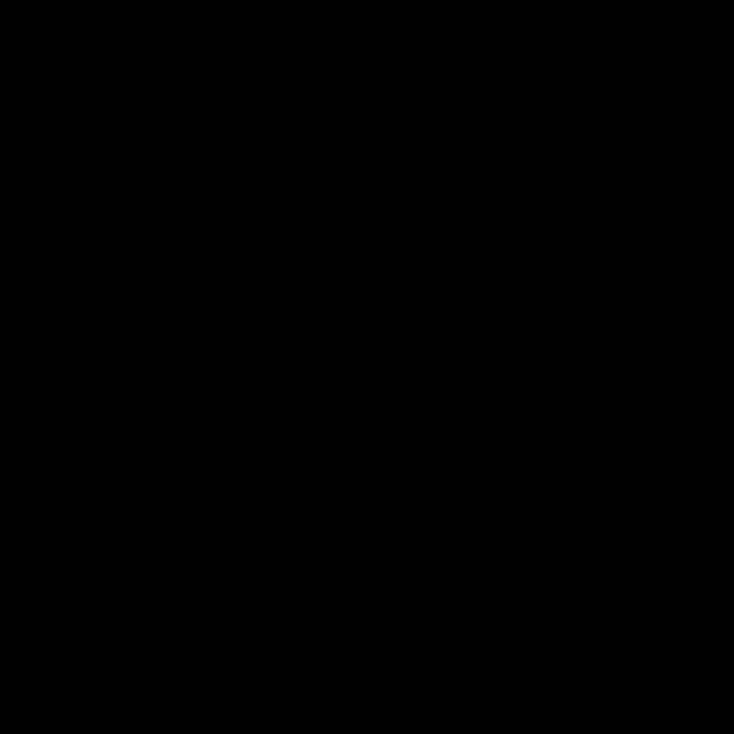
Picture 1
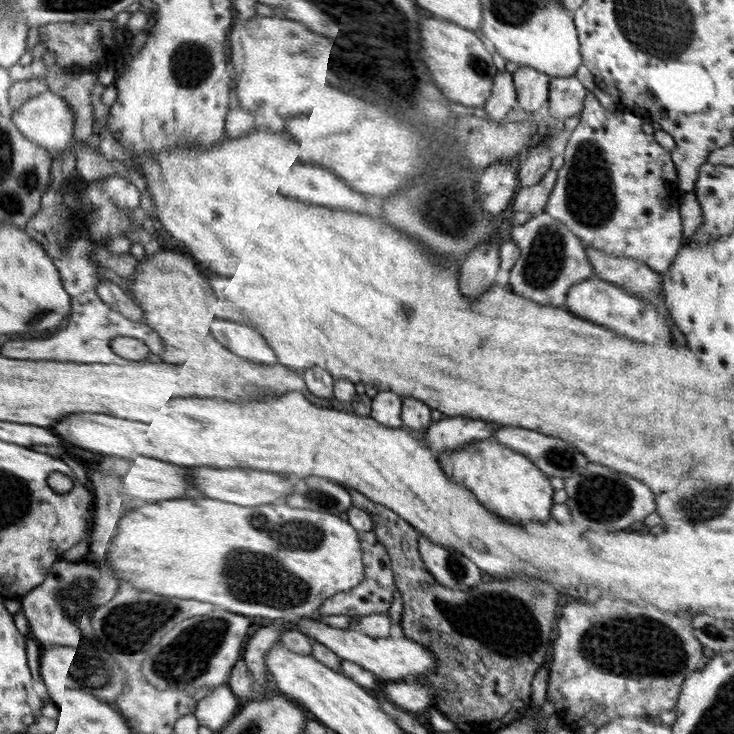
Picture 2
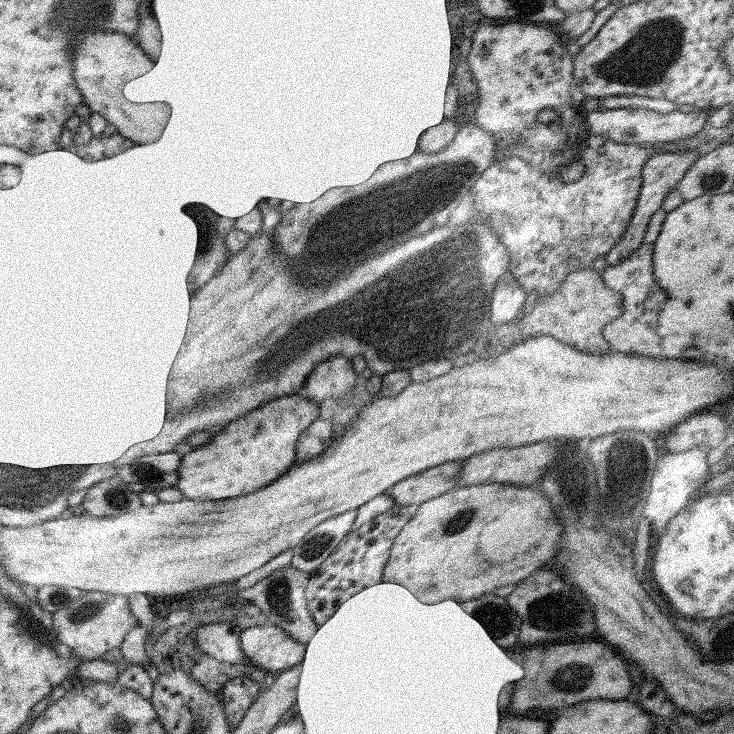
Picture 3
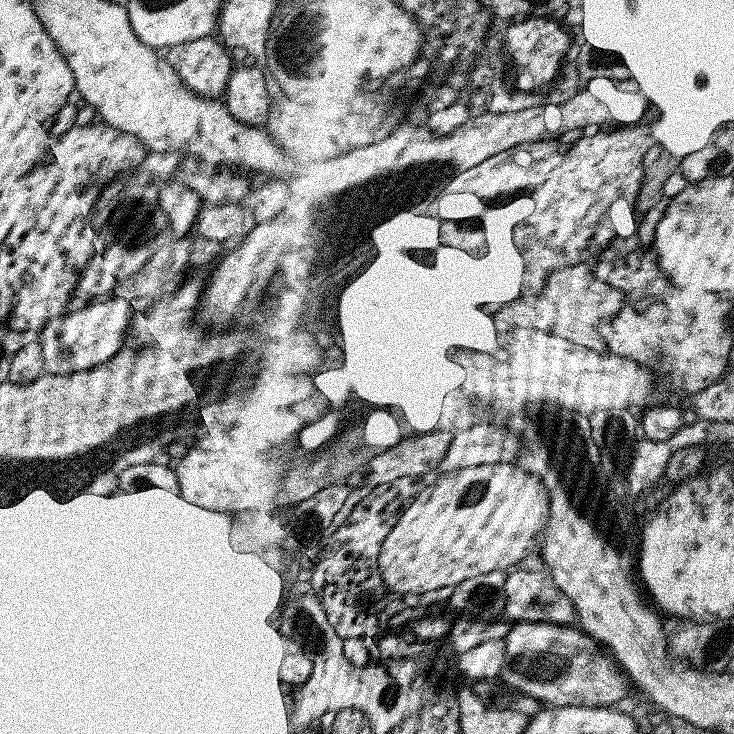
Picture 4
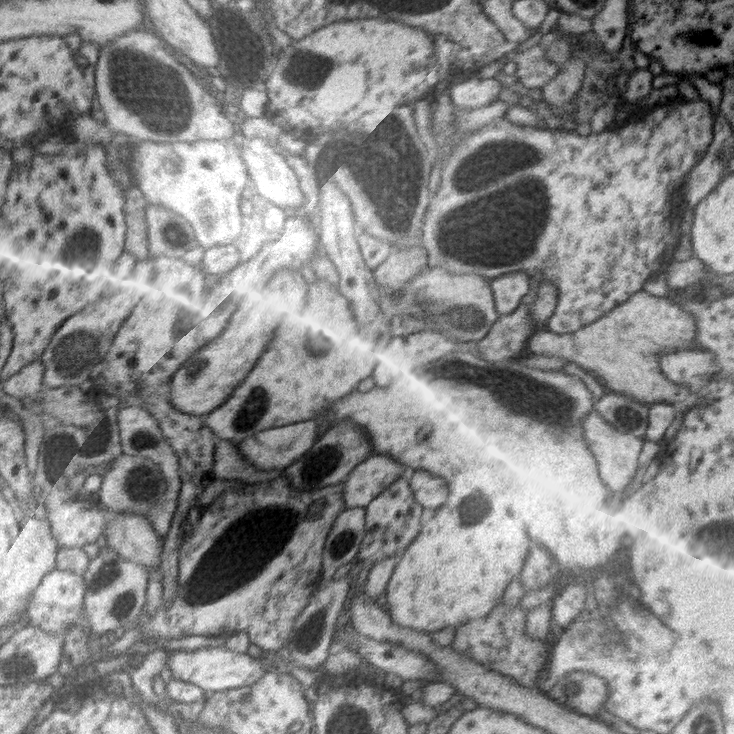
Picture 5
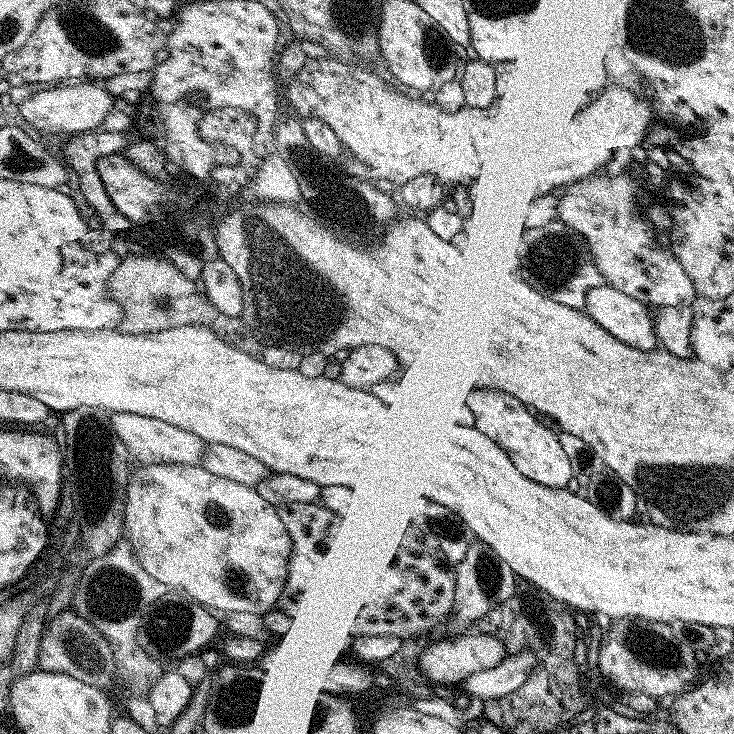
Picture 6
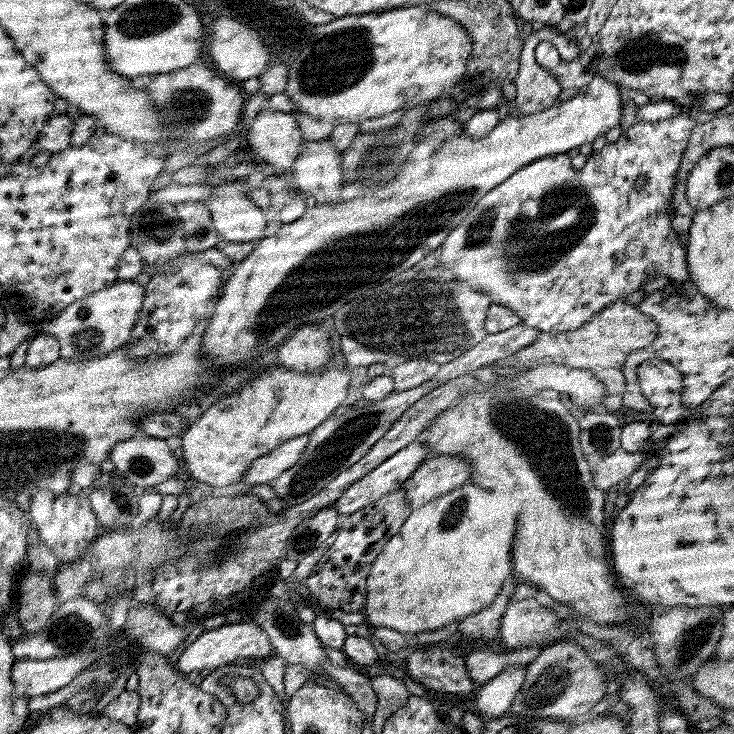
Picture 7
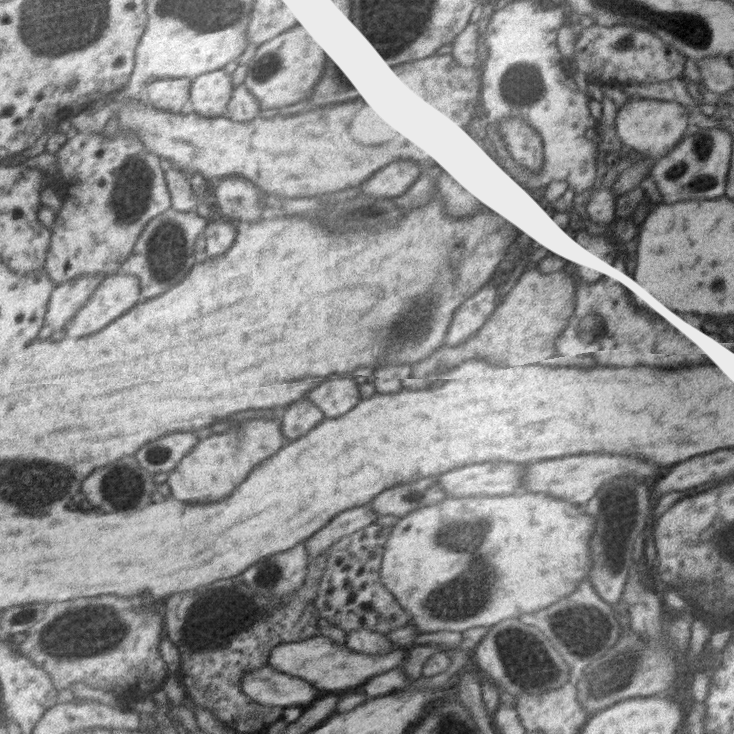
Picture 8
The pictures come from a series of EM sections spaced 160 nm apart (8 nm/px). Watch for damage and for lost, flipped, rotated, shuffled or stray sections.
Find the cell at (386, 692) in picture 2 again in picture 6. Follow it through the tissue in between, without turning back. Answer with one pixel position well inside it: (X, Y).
(512, 673)

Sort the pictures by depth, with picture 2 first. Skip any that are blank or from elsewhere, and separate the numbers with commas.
2, 8, 6, 3, 4, 7, 5

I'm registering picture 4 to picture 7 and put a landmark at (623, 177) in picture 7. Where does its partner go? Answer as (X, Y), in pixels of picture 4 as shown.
(616, 156)

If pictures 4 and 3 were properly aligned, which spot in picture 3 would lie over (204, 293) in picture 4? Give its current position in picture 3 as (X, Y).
(241, 281)

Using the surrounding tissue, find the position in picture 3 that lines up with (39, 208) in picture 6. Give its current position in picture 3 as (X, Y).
(690, 224)

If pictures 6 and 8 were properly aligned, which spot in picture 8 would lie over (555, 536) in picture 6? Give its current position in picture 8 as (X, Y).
(192, 541)

